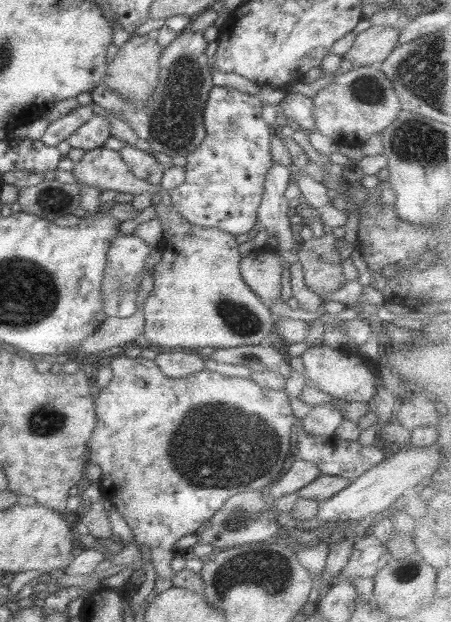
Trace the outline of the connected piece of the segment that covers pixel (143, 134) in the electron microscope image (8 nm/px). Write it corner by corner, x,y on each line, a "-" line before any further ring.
189,27
175,35
175,39
160,51
158,64
158,83
152,98
146,105
134,106
115,94
102,82
89,92
92,102
104,110
121,114
133,132
150,144
151,153
163,153
169,157
185,156
199,146
204,137
202,110
212,87
212,71
207,66
205,56
207,42
202,31
193,31

